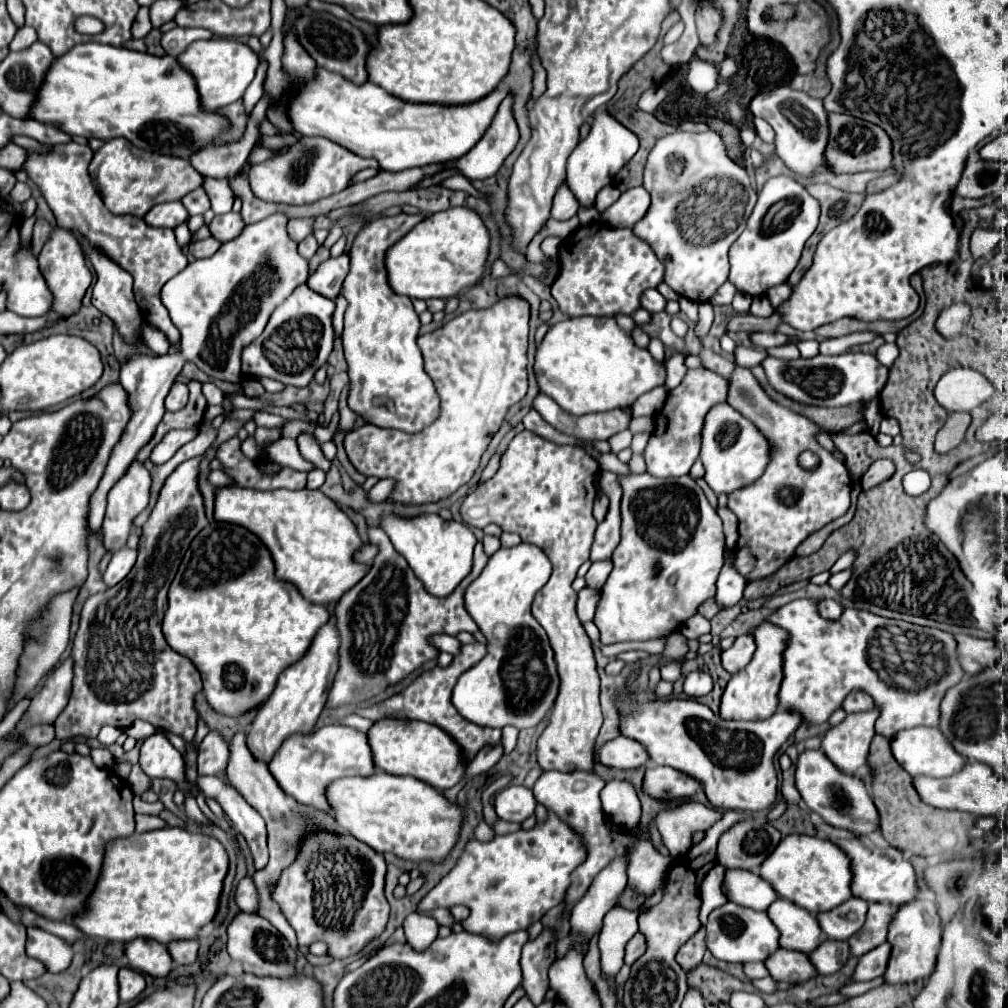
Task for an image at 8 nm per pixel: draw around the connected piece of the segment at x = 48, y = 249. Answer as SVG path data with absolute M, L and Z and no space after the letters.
M54 228L52 238L44 244L38 260L40 260L40 272L46 278L50 292L54 294L54 302L52 302L54 306L50 310L60 314L62 320L74 316L80 308L80 302L82 302L88 286L90 286L90 270L82 256L82 248L76 242L76 238L72 236L72 232L64 230L64 228Z

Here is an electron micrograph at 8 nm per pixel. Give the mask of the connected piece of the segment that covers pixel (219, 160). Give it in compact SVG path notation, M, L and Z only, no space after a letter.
M262 96L262 100L256 104L252 118L248 120L248 128L244 136L238 142L228 142L220 146L206 146L190 156L190 164L202 174L212 178L228 178L242 170L250 150L256 144L258 138L258 122L266 116L268 98Z

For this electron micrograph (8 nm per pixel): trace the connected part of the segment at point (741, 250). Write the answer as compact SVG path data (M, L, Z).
M774 176L758 192L758 202L748 218L746 230L730 248L730 282L736 290L762 296L768 288L788 280L798 264L804 242L818 226L820 204L792 176Z

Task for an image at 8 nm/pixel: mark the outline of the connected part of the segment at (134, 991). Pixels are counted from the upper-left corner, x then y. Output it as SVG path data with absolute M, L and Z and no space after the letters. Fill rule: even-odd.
M120 968L118 982L120 982L120 998L122 998L122 1002L130 1002L130 1000L138 998L138 994L146 988L142 972L132 970L132 968Z

